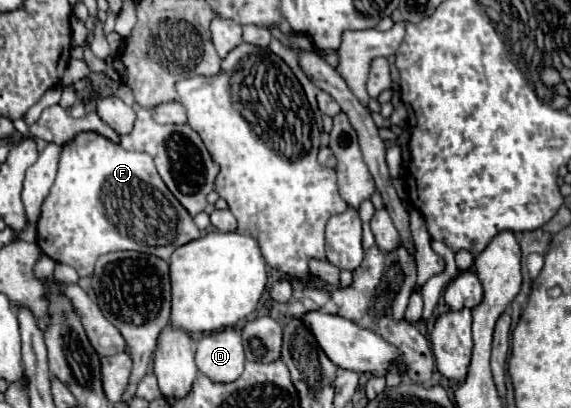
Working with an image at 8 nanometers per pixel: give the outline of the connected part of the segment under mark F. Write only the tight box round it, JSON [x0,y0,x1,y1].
[36,131,200,277]

